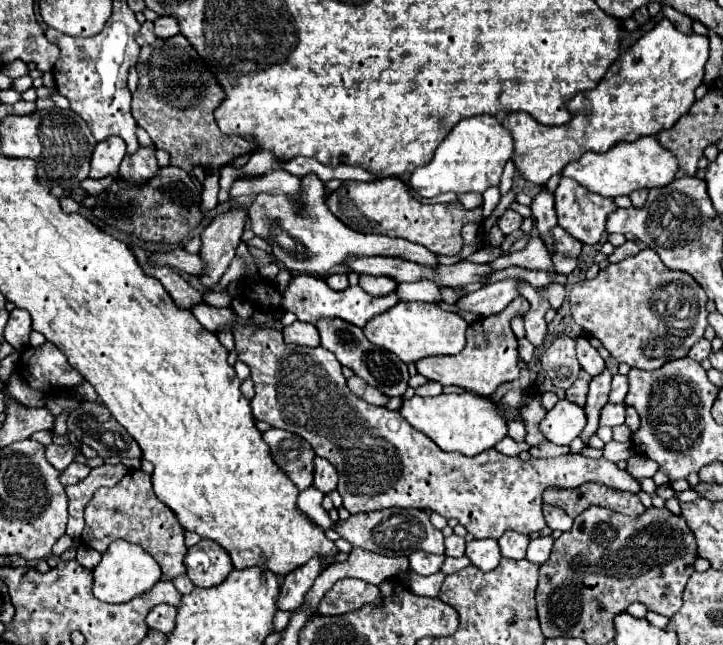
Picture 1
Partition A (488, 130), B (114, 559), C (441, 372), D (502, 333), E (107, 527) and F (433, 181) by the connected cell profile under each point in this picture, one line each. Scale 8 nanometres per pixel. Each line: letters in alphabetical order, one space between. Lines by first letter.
A F
B
C D
E

